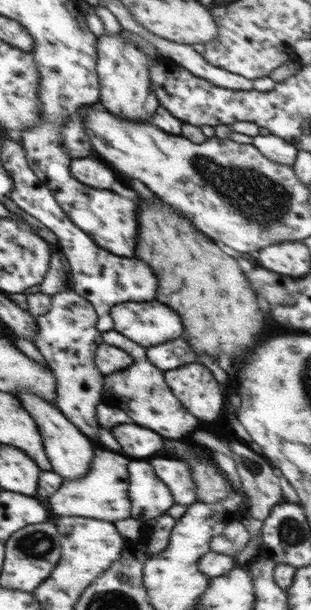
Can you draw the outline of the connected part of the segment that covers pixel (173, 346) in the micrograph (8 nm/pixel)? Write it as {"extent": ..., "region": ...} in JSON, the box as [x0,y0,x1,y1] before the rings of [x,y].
{"extent":[147,339,195,371],"region":[[[179,339],[157,345],[157,347],[149,347],[147,357],[161,371],[169,371],[173,367],[181,367],[185,363],[195,361],[195,353],[189,349],[189,345],[185,341],[179,341]]]}

